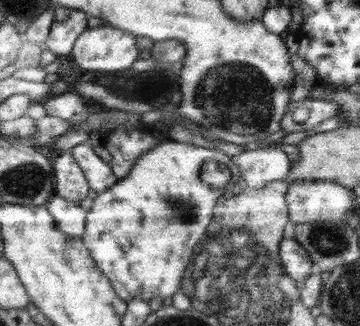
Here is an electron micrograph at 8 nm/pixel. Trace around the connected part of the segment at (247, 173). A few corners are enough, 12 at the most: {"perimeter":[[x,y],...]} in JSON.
{"perimeter":[[280,148],[228,156],[250,188],[286,178],[291,160]]}

